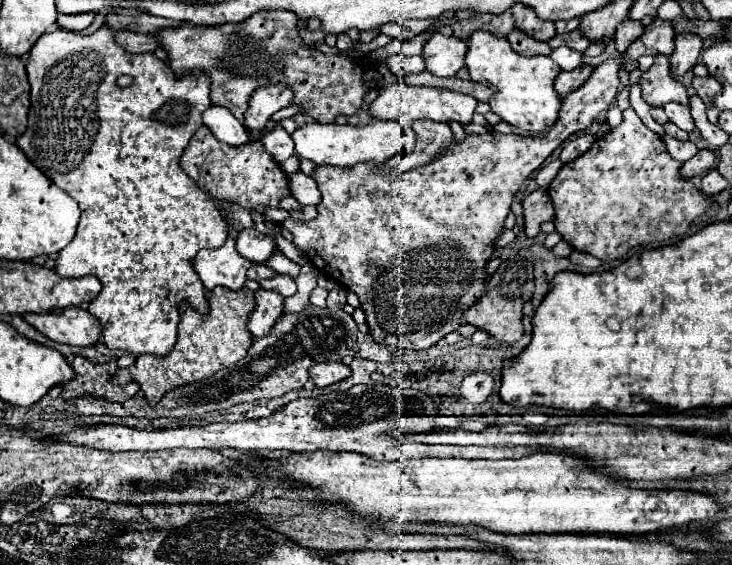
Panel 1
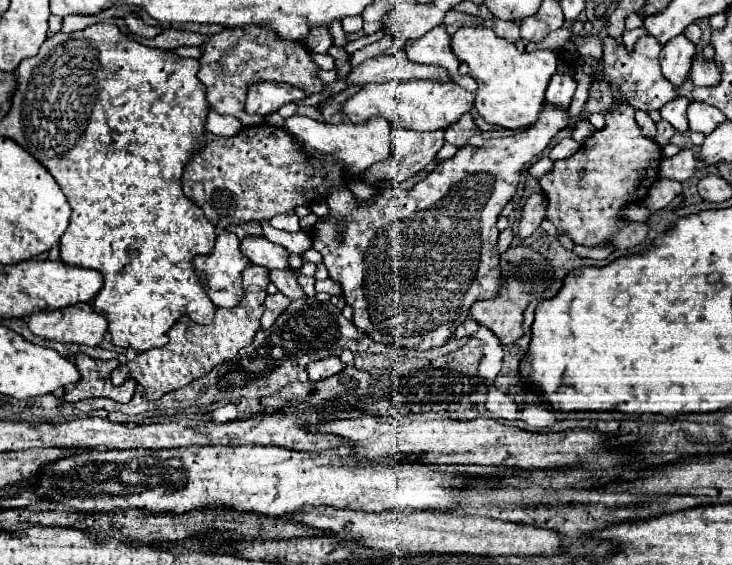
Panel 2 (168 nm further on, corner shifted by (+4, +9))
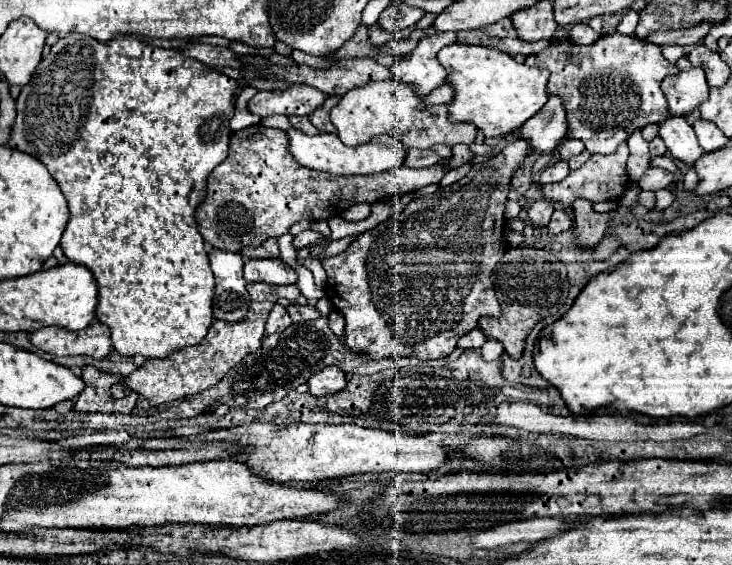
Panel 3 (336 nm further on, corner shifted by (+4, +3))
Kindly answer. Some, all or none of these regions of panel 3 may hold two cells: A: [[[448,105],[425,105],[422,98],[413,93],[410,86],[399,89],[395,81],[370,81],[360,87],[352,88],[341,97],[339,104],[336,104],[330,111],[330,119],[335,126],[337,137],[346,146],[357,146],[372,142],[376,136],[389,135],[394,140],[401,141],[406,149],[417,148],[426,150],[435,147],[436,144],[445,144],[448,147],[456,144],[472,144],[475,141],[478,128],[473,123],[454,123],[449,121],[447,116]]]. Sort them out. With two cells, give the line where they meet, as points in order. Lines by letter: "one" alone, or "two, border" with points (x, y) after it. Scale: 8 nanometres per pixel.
A: one

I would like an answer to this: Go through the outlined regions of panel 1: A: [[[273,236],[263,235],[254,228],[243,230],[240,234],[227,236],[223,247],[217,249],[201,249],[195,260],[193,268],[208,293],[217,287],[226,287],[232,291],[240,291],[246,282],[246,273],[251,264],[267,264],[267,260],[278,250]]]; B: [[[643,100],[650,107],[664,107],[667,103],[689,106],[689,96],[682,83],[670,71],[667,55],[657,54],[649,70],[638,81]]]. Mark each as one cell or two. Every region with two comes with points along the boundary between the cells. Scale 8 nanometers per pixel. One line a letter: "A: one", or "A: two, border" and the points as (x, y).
A: two, border (235, 235), (235, 248), (237, 252), (252, 263)
B: one

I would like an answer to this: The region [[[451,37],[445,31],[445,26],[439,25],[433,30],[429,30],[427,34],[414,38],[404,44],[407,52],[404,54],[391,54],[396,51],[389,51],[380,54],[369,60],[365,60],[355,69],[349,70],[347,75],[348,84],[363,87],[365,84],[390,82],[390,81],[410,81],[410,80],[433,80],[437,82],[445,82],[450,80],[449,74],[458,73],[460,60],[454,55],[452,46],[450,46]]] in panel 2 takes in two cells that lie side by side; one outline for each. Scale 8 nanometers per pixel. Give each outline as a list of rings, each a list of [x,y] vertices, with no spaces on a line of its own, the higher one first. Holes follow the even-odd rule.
[[[439,25],[404,44],[404,48],[407,48],[404,54],[410,62],[438,66],[447,70],[448,74],[457,74],[460,60],[454,55],[450,43],[451,37],[445,31],[445,26]]]
[[[389,51],[385,54],[380,54],[369,60],[365,60],[362,64],[358,65],[355,69],[349,70],[347,75],[348,84],[363,87],[365,84],[390,82],[390,81],[410,81],[410,80],[433,80],[437,82],[445,82],[450,80],[447,70],[438,66],[430,66],[428,64],[421,64],[418,62],[410,62],[405,54],[391,54],[396,51]]]

